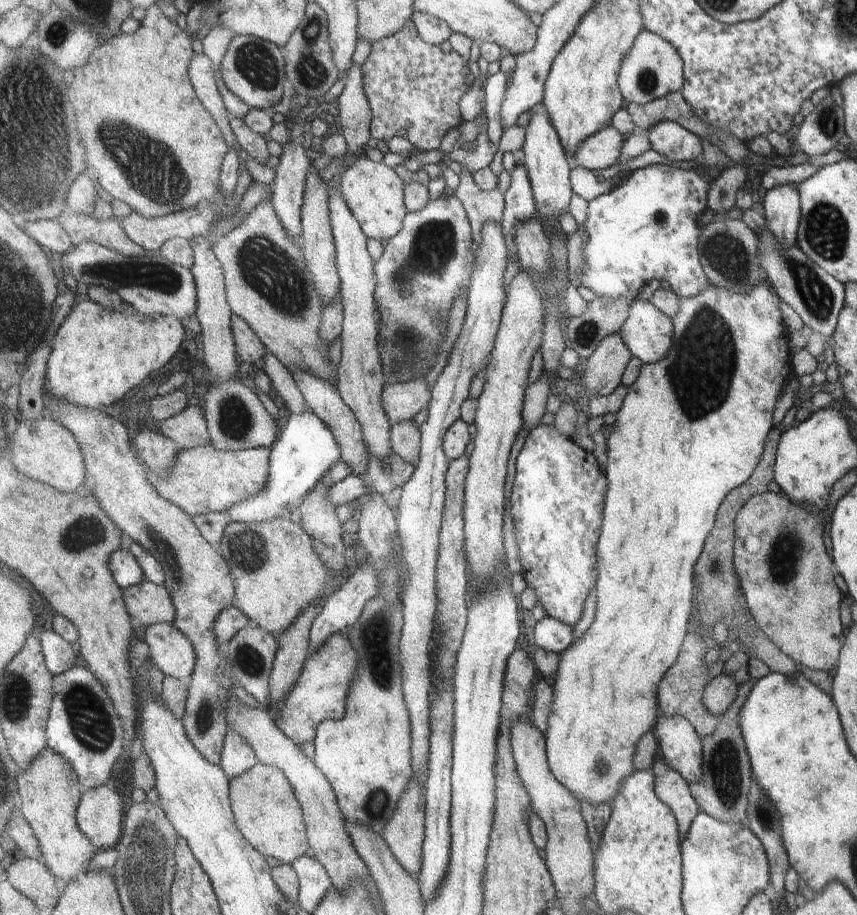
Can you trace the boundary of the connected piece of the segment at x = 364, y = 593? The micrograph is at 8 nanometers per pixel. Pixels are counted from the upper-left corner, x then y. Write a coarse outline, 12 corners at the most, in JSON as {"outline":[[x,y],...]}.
{"outline":[[367,560],[327,600],[311,650],[359,623],[380,585]]}

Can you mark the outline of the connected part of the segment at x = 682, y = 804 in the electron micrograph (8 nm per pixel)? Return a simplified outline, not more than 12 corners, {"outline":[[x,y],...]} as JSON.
{"outline":[[662,758],[652,769],[656,794],[674,813],[686,840],[698,807],[679,772]]}

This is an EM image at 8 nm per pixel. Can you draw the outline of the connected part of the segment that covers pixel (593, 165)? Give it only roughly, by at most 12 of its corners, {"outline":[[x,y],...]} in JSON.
{"outline":[[610,126],[577,148],[573,164],[591,171],[613,166],[625,142]]}

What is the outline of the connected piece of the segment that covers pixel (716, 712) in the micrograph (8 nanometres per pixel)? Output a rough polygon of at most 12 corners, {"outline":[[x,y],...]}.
{"outline":[[731,676],[711,678],[703,689],[703,706],[719,718],[737,692]]}

